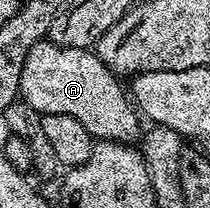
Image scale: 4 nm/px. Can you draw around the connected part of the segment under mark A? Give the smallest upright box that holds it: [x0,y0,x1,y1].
[19,38,141,144]

